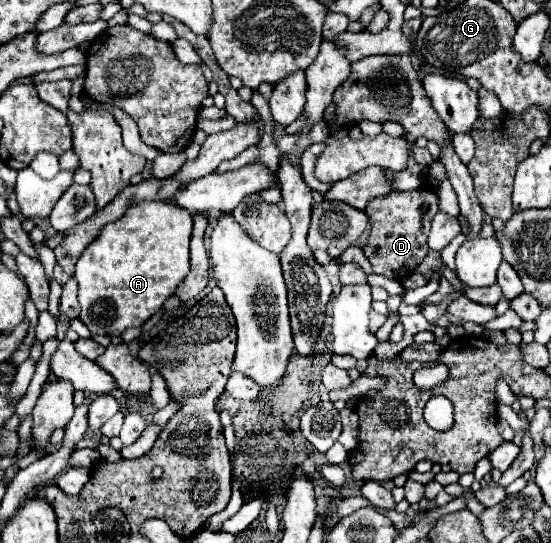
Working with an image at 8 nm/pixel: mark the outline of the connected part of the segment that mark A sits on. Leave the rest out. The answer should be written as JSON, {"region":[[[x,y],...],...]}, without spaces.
{"region":[[[141,202],[131,206],[123,218],[105,224],[99,236],[83,250],[75,264],[73,278],[79,286],[79,304],[81,314],[79,320],[93,334],[121,336],[129,326],[141,326],[149,320],[163,302],[175,292],[177,284],[189,274],[189,240],[193,230],[191,212],[183,212],[175,208],[175,204],[167,202]]]}

